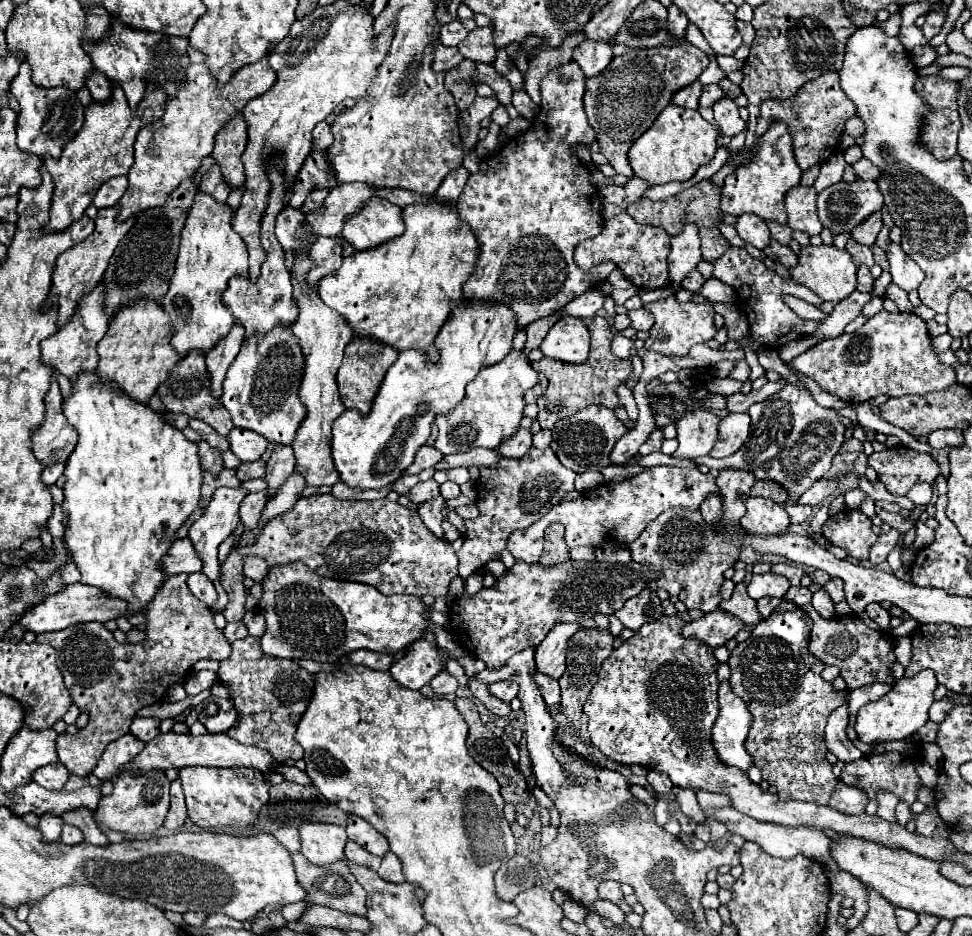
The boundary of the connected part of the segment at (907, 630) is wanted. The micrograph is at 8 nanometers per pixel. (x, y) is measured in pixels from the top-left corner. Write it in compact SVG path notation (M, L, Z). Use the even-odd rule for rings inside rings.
M908 619L906 621L903 621L901 625L899 625L896 628L891 629L891 634L894 637L905 637L905 636L911 636L912 633L916 630L918 626L918 623L915 619Z

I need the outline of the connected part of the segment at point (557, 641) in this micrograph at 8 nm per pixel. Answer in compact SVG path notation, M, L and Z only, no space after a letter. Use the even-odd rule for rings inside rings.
M558 623L536 647L536 669L544 675L560 679L566 671L566 651L570 637L580 629L580 623Z

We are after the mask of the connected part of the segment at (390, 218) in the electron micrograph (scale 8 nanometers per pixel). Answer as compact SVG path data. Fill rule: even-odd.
M374 195L356 215L348 217L340 235L354 249L364 251L378 247L380 243L386 243L388 239L394 239L402 233L404 233L402 209Z

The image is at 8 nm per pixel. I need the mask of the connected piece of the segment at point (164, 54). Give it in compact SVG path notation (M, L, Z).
M112 19L112 35L102 39L102 43L88 43L88 55L94 63L94 69L102 71L110 81L118 81L128 97L130 107L136 109L146 93L146 81L154 81L156 87L168 93L168 97L186 87L186 67L190 65L186 47L188 39L184 37L156 35L152 31L132 31L132 27L124 27L120 19Z

